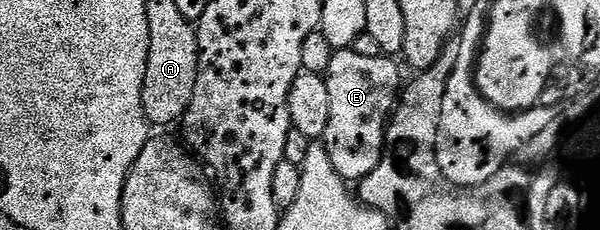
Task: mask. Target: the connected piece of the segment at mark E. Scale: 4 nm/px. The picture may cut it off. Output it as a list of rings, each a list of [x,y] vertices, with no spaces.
[[[352,47],[339,49],[333,54],[331,65],[324,74],[332,102],[332,116],[328,119],[324,144],[328,159],[332,159],[332,167],[347,183],[361,183],[367,175],[376,171],[382,161],[386,126],[400,97],[398,65],[394,61],[397,60],[386,55],[356,55]]]

